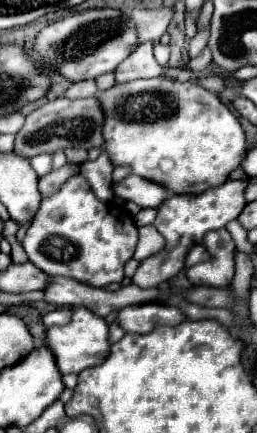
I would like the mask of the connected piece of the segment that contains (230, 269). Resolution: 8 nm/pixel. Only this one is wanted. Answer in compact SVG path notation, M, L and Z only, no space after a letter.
M226 229L212 231L204 237L204 245L212 255L212 261L198 263L186 271L192 285L222 287L230 285L234 273L234 241Z

